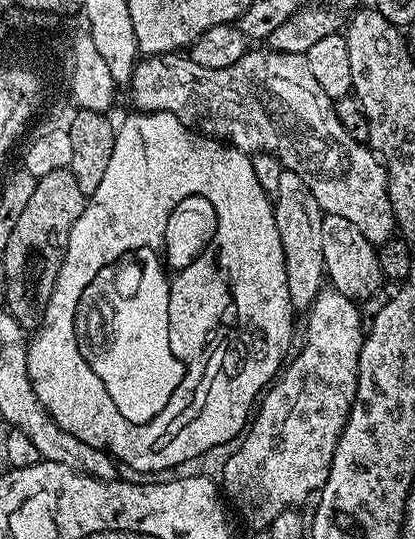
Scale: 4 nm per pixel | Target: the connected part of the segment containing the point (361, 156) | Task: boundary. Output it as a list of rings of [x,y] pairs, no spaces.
[[[248,49],[241,57],[241,61],[233,61],[233,65],[229,65],[225,69],[201,69],[201,65],[197,65],[189,57],[183,56],[182,59],[181,56],[182,54],[179,53],[164,53],[161,55],[148,55],[138,60],[135,65],[135,71],[132,73],[131,84],[129,86],[131,91],[135,90],[134,110],[136,112],[166,113],[172,115],[176,121],[184,123],[186,127],[192,129],[198,128],[204,136],[226,141],[230,146],[236,147],[239,151],[246,151],[248,153],[264,151],[265,153],[269,153],[273,157],[277,157],[277,161],[283,167],[284,171],[297,173],[297,177],[301,177],[301,181],[305,181],[305,185],[309,185],[313,197],[317,197],[317,205],[324,213],[337,214],[338,217],[345,217],[346,220],[357,225],[357,229],[374,245],[383,244],[392,238],[397,224],[395,214],[391,208],[391,202],[389,201],[389,193],[387,192],[387,170],[383,168],[379,156],[371,150],[366,142],[354,140],[345,131],[345,126],[341,125],[341,121],[338,120],[334,102],[325,93],[325,89],[321,89],[321,85],[317,85],[317,77],[313,77],[313,73],[309,70],[309,61],[307,60],[306,54],[299,55],[297,53],[279,52],[270,49],[263,49],[263,51]]]

